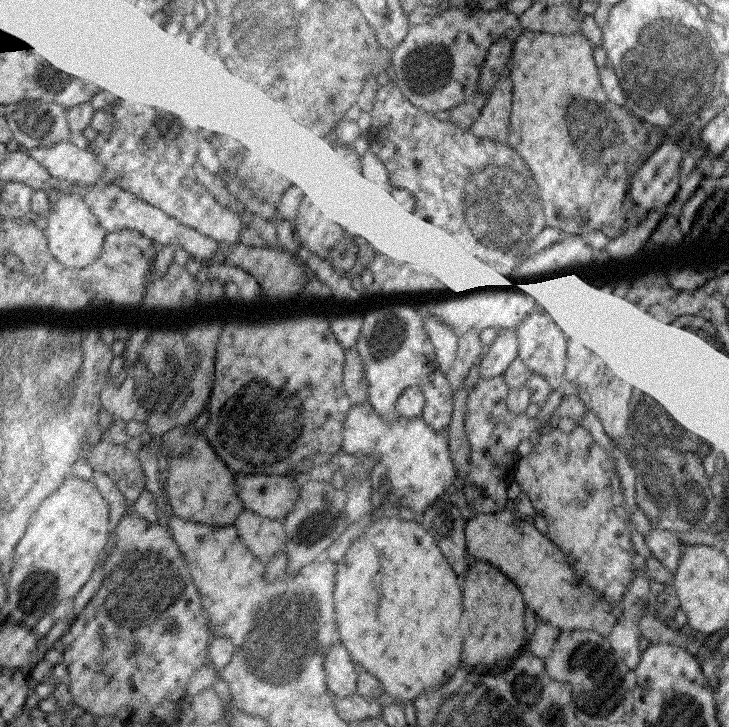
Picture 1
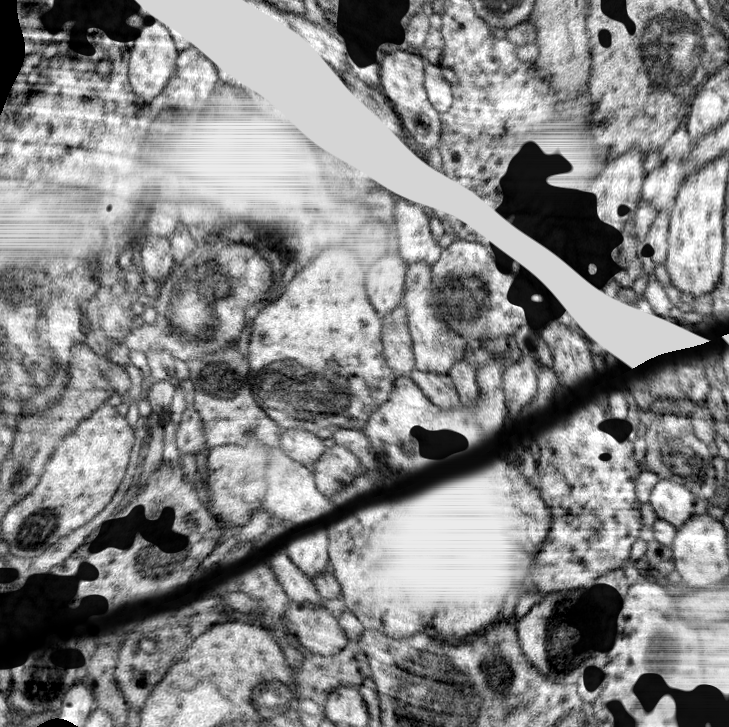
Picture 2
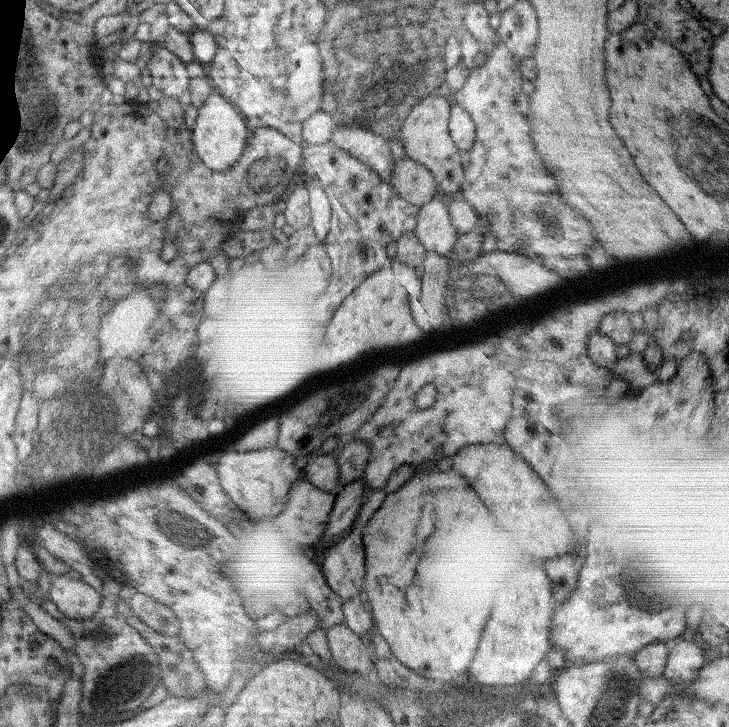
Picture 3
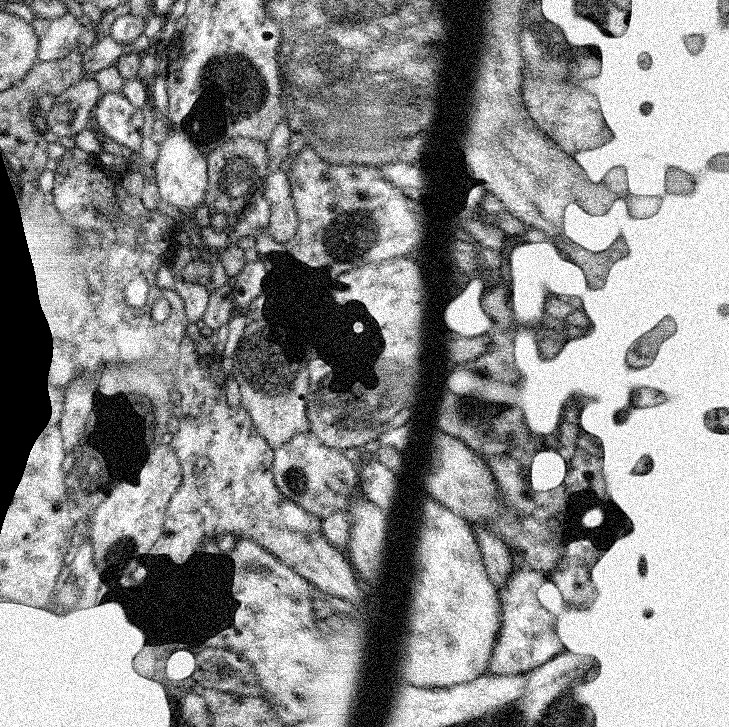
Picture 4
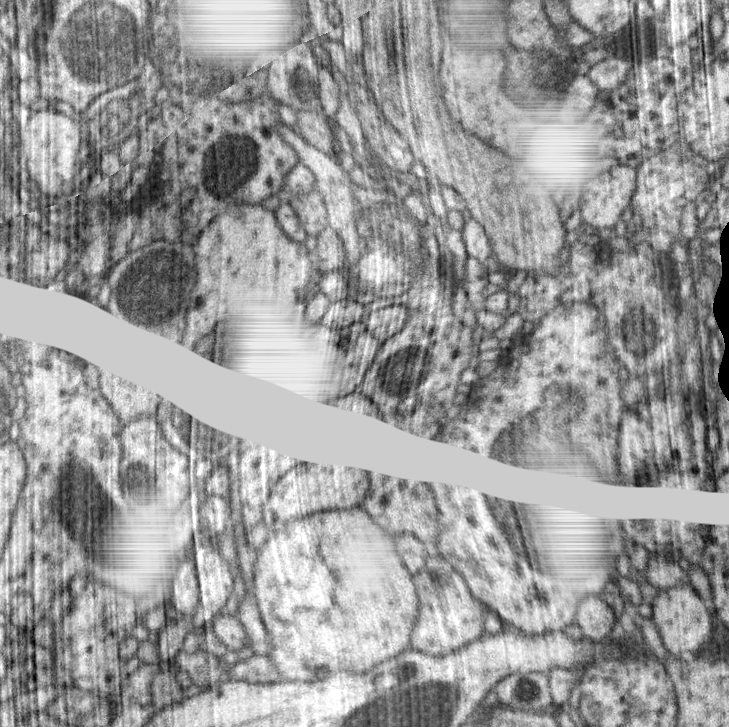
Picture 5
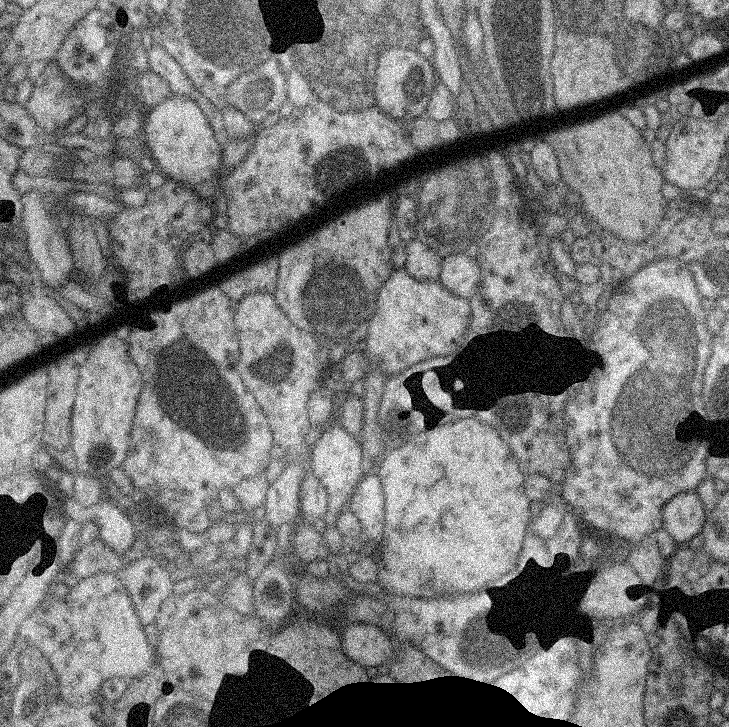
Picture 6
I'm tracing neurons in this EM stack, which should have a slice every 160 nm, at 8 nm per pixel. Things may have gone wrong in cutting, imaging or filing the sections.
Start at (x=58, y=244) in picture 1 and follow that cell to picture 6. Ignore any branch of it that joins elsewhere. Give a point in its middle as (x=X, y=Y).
(x=179, y=135)

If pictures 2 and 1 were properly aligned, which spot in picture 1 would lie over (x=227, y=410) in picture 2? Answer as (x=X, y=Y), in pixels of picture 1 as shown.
(x=201, y=477)

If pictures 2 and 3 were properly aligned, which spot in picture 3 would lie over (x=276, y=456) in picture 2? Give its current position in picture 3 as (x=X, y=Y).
(x=287, y=477)

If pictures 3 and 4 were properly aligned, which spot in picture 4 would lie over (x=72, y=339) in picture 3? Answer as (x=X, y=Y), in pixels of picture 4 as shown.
(x=92, y=374)

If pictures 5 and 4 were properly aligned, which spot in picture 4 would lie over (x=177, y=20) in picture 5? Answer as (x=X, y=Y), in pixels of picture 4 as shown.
(x=325, y=65)

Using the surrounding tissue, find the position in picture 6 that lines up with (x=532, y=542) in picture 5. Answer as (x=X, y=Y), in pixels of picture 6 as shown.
(x=635, y=459)

